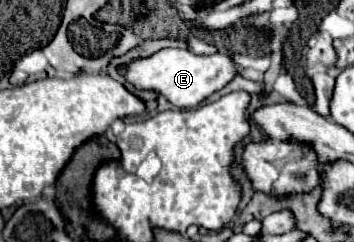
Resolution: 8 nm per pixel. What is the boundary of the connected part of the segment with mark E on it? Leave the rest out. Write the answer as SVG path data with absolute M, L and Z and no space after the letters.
M163 48L151 56L137 58L129 64L121 64L117 66L117 70L137 90L153 90L165 96L177 108L195 108L207 96L211 96L213 92L221 90L227 82L231 82L239 66L233 62L229 54L223 52L215 52L209 56L195 56L189 50Z

